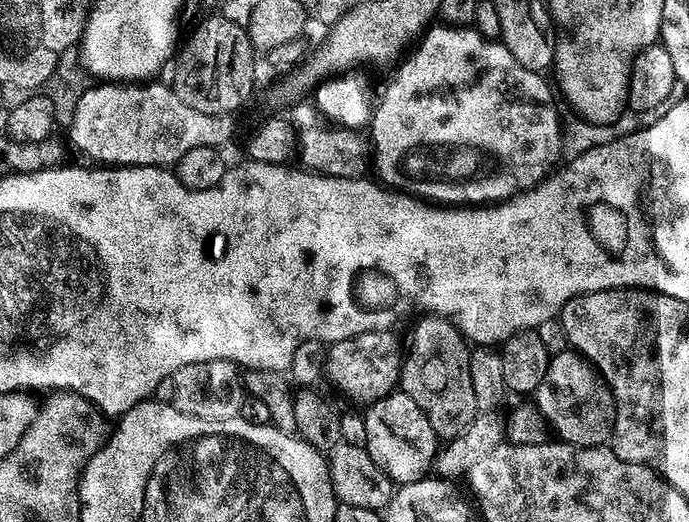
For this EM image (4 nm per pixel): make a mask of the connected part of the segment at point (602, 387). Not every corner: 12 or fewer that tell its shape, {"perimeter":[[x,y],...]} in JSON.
{"perimeter":[[575,350],[549,359],[534,403],[565,444],[611,441],[612,391]]}

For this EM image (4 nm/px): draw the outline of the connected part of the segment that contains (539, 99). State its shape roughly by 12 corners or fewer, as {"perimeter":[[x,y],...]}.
{"perimeter":[[429,27],[370,121],[387,187],[535,188],[554,88],[475,27]]}

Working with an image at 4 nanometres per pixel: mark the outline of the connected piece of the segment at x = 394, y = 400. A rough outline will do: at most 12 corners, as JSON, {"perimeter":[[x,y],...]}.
{"perimeter":[[402,390],[367,405],[363,447],[397,485],[433,471],[438,437]]}

